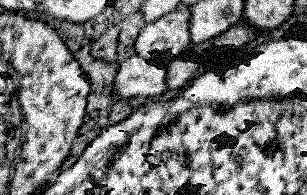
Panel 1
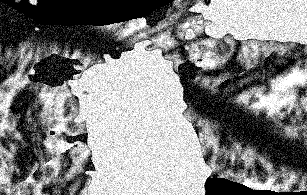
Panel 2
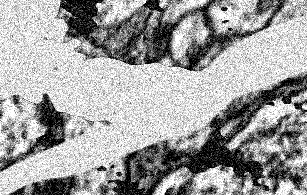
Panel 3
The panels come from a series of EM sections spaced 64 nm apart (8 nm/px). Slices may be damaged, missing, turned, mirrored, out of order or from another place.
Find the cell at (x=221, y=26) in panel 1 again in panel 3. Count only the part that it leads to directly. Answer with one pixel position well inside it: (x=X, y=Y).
(x=245, y=15)

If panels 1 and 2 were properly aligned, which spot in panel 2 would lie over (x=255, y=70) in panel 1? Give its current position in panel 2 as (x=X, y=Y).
(x=285, y=91)

